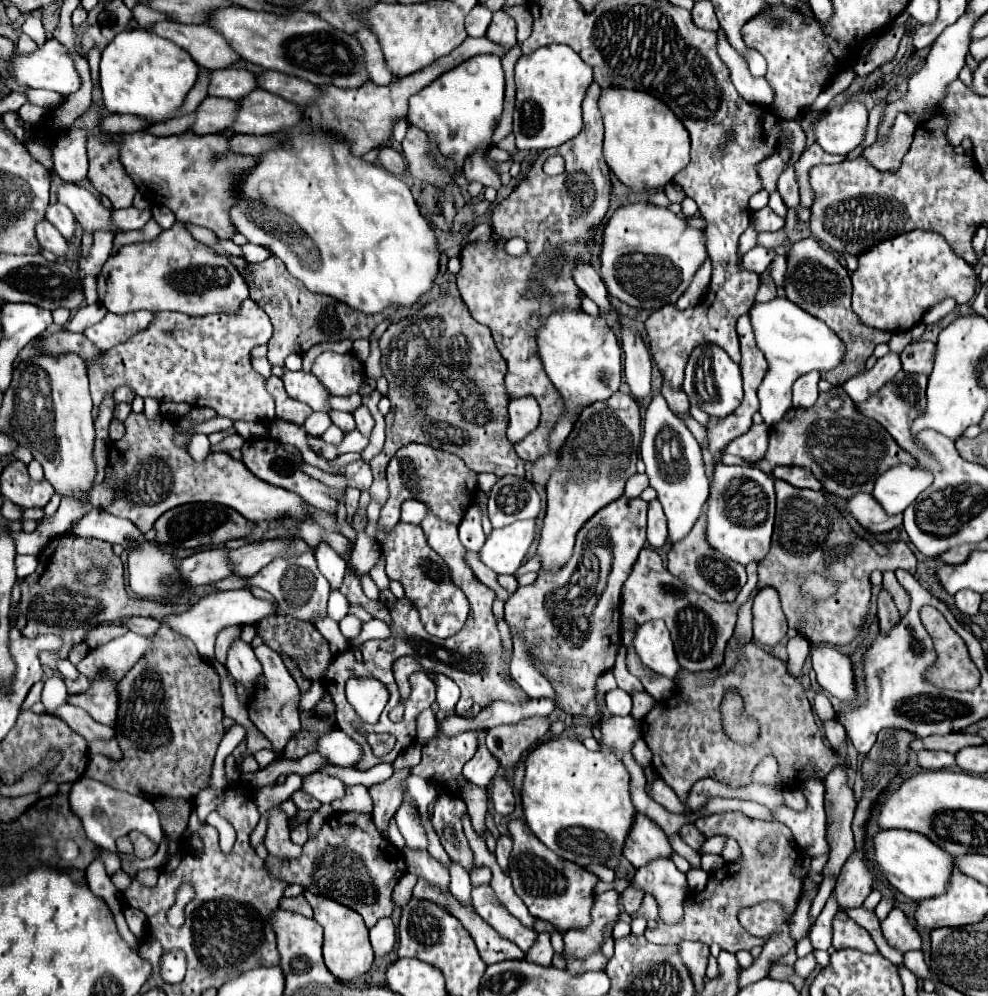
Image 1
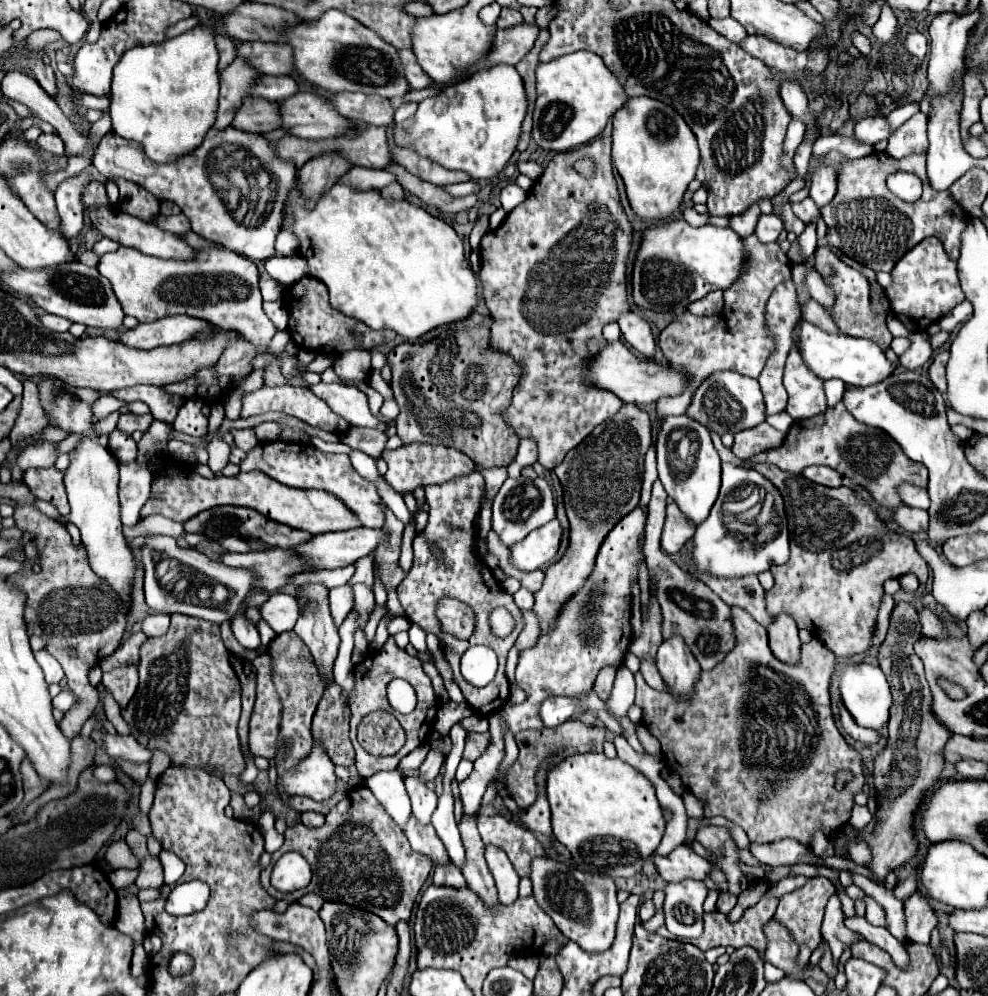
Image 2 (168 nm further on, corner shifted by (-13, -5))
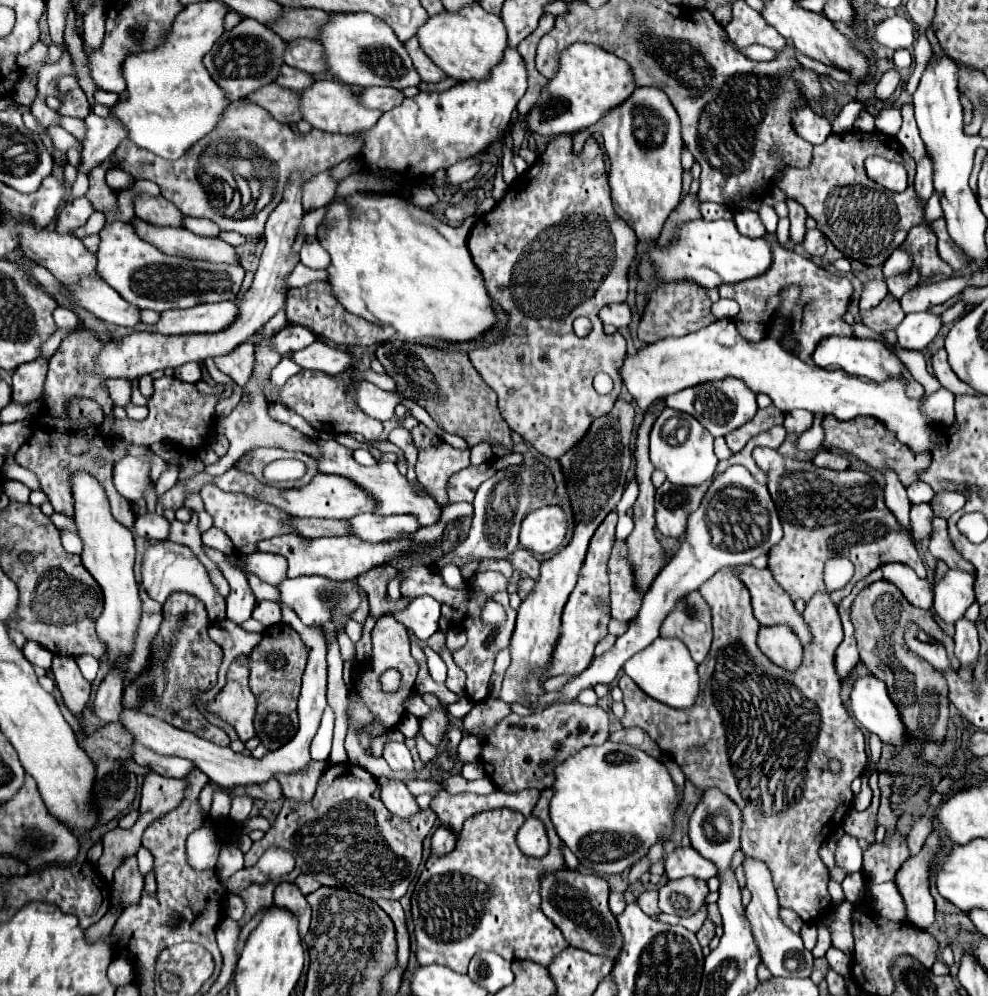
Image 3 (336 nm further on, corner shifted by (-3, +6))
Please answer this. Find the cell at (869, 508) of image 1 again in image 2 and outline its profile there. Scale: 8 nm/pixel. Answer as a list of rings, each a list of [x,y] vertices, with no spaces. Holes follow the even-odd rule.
[[[900,506],[900,508],[894,510],[894,520],[906,532],[926,532],[930,516],[928,516],[926,510],[918,510],[918,508],[910,508],[910,506]]]

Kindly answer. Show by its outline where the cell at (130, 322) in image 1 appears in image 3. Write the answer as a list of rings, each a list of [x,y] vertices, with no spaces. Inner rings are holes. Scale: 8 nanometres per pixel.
[[[222,301],[222,303],[204,303],[196,305],[192,309],[172,309],[164,311],[160,315],[160,321],[154,325],[148,323],[138,323],[134,329],[136,331],[146,331],[146,333],[162,333],[162,335],[182,335],[182,333],[214,333],[220,329],[226,329],[236,317],[236,301]]]

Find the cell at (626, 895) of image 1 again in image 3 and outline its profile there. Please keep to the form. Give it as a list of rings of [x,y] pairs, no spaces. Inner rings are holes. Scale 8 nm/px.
[[[654,889],[640,893],[638,899],[636,899],[636,903],[640,903],[640,909],[646,915],[650,915],[650,917],[656,917],[660,913],[660,909],[658,909],[658,893]]]

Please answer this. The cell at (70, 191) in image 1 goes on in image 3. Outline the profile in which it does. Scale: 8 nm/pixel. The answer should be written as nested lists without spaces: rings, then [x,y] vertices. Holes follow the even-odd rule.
[[[138,217],[132,221],[132,227],[142,241],[148,241],[162,253],[180,255],[186,259],[210,261],[210,263],[240,263],[236,249],[220,239],[200,237],[182,227],[148,225]]]

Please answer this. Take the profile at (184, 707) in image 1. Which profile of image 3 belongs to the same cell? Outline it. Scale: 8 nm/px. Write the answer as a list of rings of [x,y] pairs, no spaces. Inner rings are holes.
[[[174,593],[164,603],[164,621],[158,631],[158,639],[150,647],[150,667],[130,679],[124,687],[122,703],[126,709],[136,709],[146,715],[160,717],[162,721],[190,731],[216,745],[228,745],[226,731],[210,725],[198,711],[194,697],[212,689],[218,681],[218,667],[222,663],[222,649],[208,637],[208,615],[204,605],[186,593]]]

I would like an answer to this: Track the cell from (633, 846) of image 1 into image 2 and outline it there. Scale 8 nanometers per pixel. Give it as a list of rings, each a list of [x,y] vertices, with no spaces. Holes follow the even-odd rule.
[[[678,846],[670,856],[652,856],[654,864],[658,866],[658,872],[668,882],[682,882],[682,880],[706,880],[712,872],[712,864],[698,856],[690,846]]]

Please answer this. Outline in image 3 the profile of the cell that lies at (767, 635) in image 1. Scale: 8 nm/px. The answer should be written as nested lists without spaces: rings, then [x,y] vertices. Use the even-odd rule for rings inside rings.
[[[788,625],[760,627],[758,647],[770,661],[788,671],[794,671],[802,661],[802,643]]]

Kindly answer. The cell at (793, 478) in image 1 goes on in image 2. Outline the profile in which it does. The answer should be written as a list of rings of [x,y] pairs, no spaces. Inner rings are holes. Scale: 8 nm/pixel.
[[[810,466],[810,468],[806,468],[802,474],[804,474],[808,480],[814,480],[814,482],[824,484],[824,486],[834,486],[834,488],[842,486],[842,476],[840,476],[836,470],[828,468],[828,466]]]

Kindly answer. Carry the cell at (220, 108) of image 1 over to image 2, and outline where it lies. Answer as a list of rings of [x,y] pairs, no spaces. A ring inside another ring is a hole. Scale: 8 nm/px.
[[[250,96],[244,100],[242,108],[236,112],[232,126],[246,132],[278,130],[282,126],[282,116],[278,108],[280,108],[278,102],[270,102],[260,96]]]

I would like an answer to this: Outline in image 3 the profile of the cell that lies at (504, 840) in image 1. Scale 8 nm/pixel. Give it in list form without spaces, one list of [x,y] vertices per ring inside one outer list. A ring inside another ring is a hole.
[[[544,789],[540,795],[540,821],[546,827],[550,851],[544,857],[528,857],[524,855],[516,845],[516,833],[526,821],[522,813],[500,807],[482,811],[470,819],[466,819],[464,829],[460,833],[460,841],[454,847],[452,853],[444,857],[430,857],[426,861],[426,867],[414,887],[412,893],[412,921],[414,921],[414,935],[416,935],[416,959],[420,965],[448,965],[456,973],[466,973],[470,959],[478,951],[494,951],[498,955],[506,955],[506,959],[530,959],[534,963],[540,963],[544,967],[550,965],[550,961],[566,949],[566,941],[562,937],[562,931],[542,913],[540,909],[540,875],[544,871],[556,871],[566,867],[554,825],[548,817],[548,801],[552,797],[552,789]]]

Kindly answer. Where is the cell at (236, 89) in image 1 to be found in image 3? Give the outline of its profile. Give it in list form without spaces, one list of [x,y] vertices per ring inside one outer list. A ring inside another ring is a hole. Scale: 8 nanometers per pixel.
[[[282,65],[282,67],[280,67],[280,75],[276,77],[276,83],[278,83],[280,87],[292,89],[292,91],[302,91],[304,87],[308,87],[308,85],[312,83],[312,75],[300,71],[300,69]]]

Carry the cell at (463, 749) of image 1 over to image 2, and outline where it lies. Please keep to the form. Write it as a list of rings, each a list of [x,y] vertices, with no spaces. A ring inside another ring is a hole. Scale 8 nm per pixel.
[[[490,732],[484,734],[468,734],[466,736],[466,748],[464,748],[464,758],[468,760],[476,760],[490,744]]]

